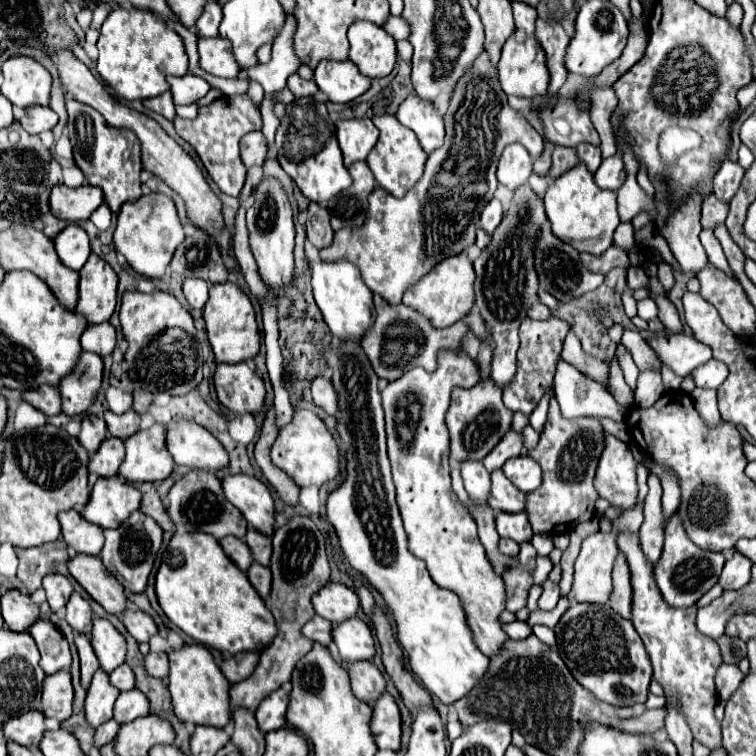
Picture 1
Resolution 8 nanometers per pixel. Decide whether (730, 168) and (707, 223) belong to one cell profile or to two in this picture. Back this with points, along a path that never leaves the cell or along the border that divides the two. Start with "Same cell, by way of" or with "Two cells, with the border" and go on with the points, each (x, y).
Two cells, with the border (713, 194), (716, 195), (716, 197), (719, 197), (722, 201), (729, 202)

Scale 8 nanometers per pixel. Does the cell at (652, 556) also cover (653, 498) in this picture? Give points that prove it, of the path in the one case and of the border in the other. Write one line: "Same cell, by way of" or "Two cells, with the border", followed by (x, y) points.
Same cell, by way of (649, 549)

